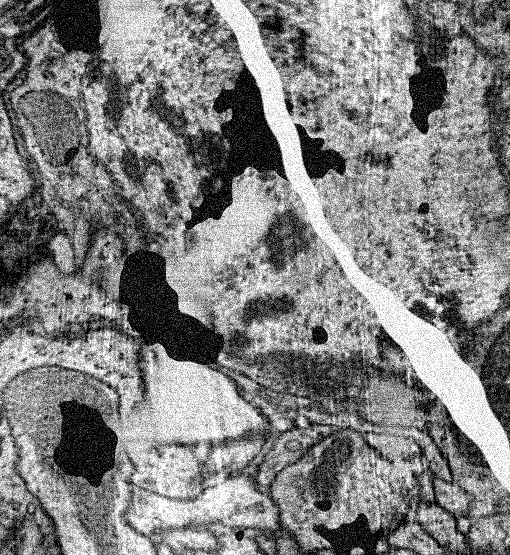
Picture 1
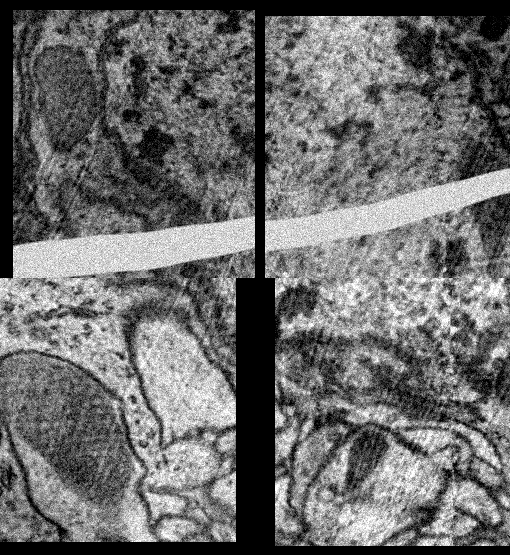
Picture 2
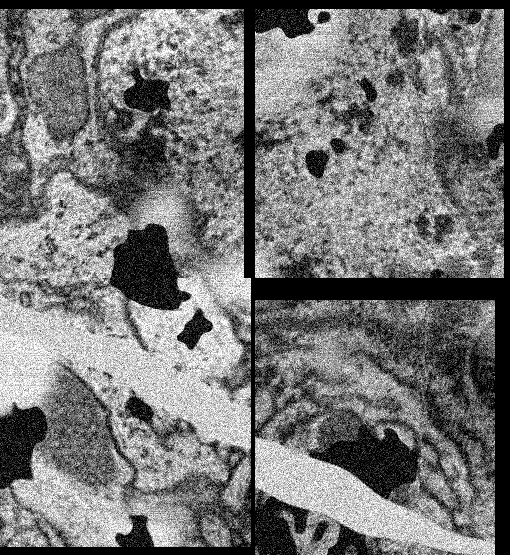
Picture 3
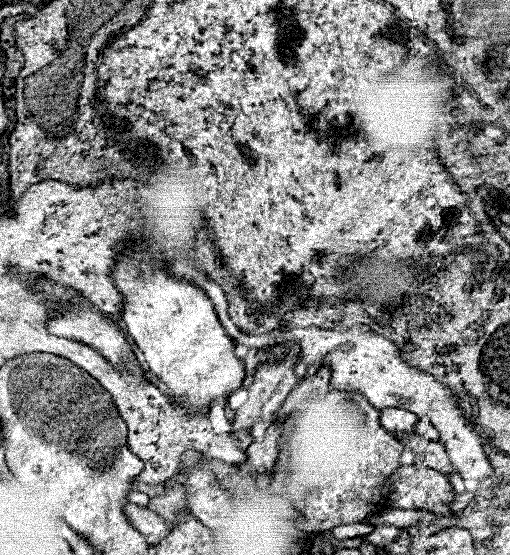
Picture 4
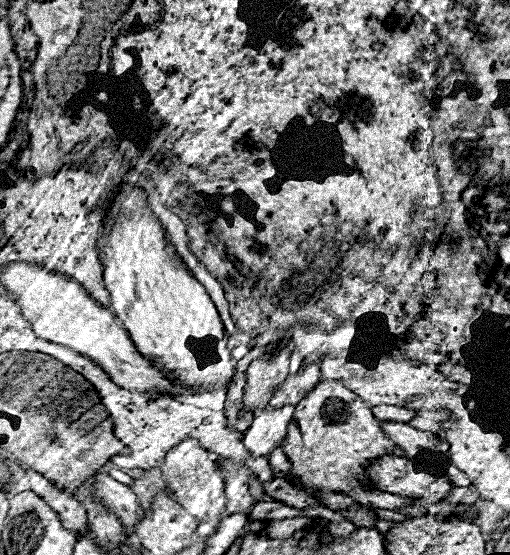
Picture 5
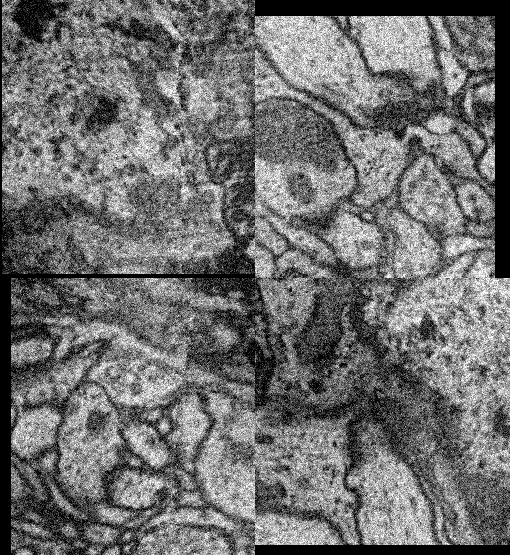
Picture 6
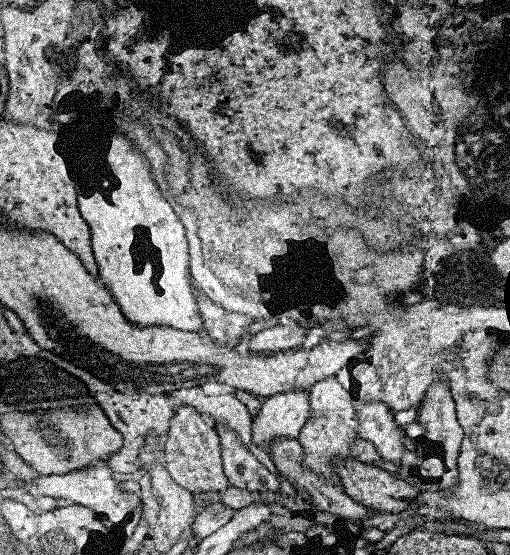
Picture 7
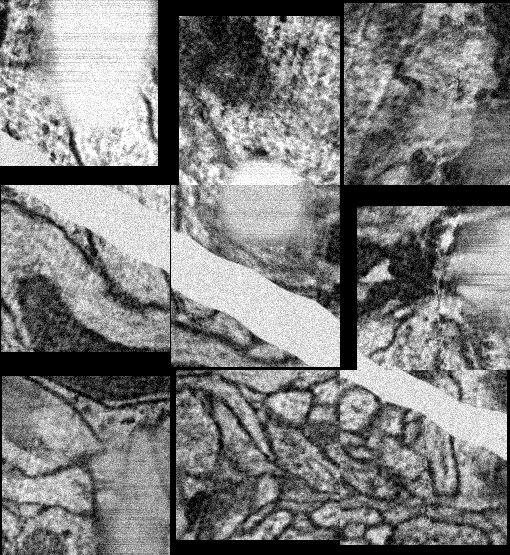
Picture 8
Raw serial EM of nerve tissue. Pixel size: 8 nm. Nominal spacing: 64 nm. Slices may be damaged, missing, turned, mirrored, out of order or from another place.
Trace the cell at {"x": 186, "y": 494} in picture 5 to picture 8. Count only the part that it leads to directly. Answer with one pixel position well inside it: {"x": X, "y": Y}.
{"x": 192, "y": 439}

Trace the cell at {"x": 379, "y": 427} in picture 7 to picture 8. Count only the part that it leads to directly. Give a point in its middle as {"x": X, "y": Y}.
{"x": 354, "y": 409}

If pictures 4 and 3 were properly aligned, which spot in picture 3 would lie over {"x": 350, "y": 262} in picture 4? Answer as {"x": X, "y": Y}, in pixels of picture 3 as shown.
{"x": 354, "y": 245}

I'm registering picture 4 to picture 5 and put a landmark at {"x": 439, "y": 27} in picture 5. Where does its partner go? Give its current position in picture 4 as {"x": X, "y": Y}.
{"x": 421, "y": 30}

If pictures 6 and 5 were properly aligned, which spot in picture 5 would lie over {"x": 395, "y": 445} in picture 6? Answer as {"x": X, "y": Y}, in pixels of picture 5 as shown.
{"x": 132, "y": 169}

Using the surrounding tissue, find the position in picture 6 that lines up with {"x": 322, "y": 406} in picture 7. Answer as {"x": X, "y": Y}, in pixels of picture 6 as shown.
{"x": 78, "y": 407}

